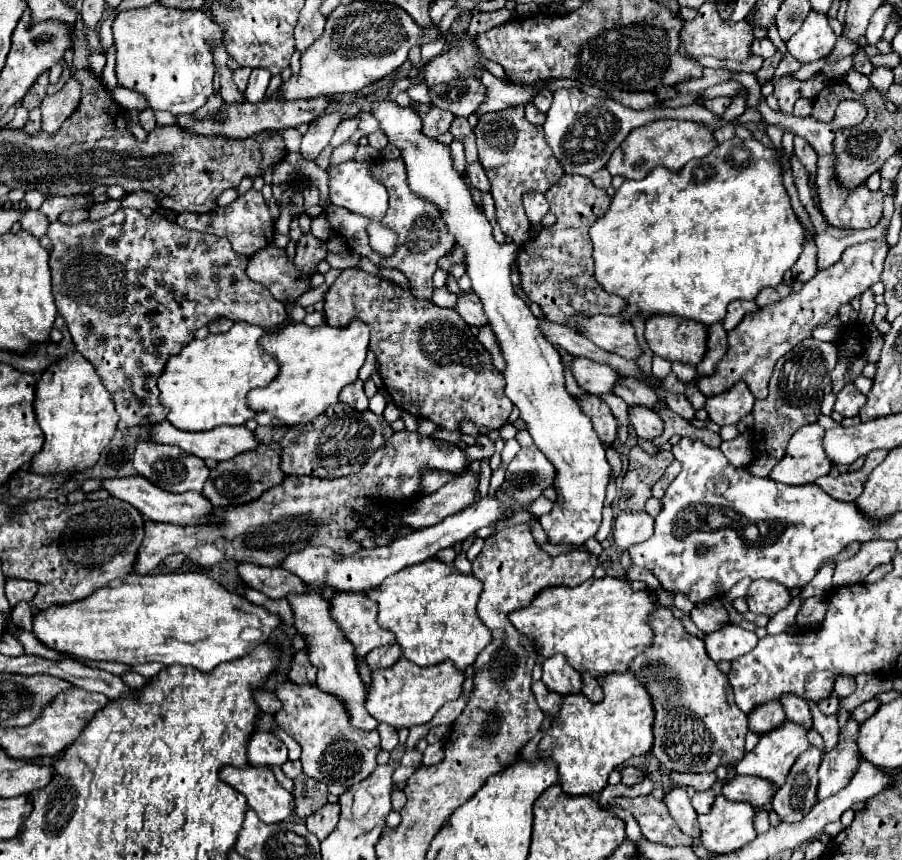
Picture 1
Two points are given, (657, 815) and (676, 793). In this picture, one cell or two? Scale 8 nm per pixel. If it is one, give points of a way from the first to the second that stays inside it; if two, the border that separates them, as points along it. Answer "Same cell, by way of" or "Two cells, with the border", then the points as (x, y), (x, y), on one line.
Two cells, with the border (664, 801), (664, 805), (671, 813), (672, 819), (675, 819), (680, 831), (690, 836), (692, 841)

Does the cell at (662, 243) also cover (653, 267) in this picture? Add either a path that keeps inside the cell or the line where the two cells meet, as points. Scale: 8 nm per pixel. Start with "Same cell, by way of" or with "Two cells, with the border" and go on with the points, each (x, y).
Same cell, by way of (664, 258)

